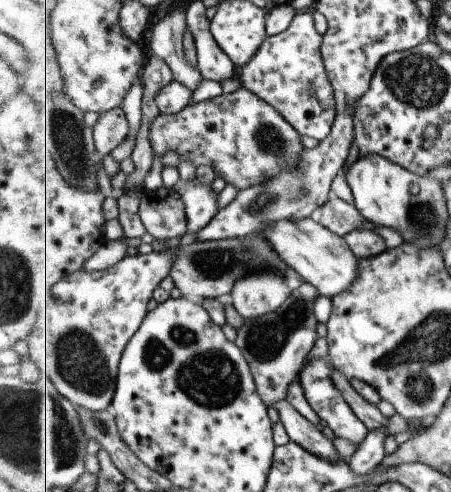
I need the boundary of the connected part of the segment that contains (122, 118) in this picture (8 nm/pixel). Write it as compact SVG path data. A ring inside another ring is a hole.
M123 107L99 116L92 127L97 150L107 156L129 136L130 124Z

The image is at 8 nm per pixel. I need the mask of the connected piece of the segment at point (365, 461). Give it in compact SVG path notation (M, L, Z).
M385 428L370 432L352 455L349 462L351 468L354 468L355 472L358 472L361 476L365 476L365 474L369 474L369 472L373 472L379 466L382 466L383 460L387 456L385 440L389 435L389 430L385 430Z

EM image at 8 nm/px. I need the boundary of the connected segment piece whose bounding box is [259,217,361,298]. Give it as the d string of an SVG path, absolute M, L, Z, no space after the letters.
M313 218L305 220L279 220L267 224L261 238L267 238L271 246L277 250L286 266L296 271L305 283L311 283L321 295L332 298L349 290L355 280L359 278L359 264L361 261L355 252L349 248L345 237L331 232L330 228L315 222Z

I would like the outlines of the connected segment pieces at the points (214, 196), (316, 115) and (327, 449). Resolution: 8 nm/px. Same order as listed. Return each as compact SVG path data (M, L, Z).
M193 179L192 182L178 182L175 187L185 202L188 232L198 233L219 214L219 194L211 188L211 183L205 186L205 184L200 184L199 180Z
M313 10L298 12L291 26L281 34L268 36L257 55L241 68L242 85L257 93L263 100L278 109L283 118L298 130L300 134L325 140L331 134L336 116L338 115L338 101L335 98L334 84L331 84L330 75L326 69L322 46L324 35L315 28Z
M288 400L277 402L274 408L278 411L279 419L291 437L291 441L303 445L307 452L315 453L317 456L323 457L323 460L337 462L343 460L339 452L335 450L333 442L325 436L322 430L317 430L314 422L307 420L305 416L301 416Z

